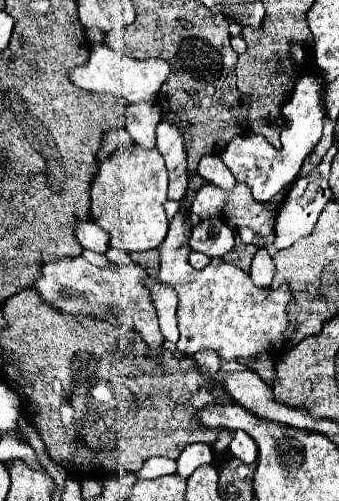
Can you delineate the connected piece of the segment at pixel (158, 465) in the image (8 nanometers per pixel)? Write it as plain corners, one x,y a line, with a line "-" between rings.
149,458
143,468
135,474
137,478
159,478
159,476
167,476
167,474
175,474
175,460
169,458

